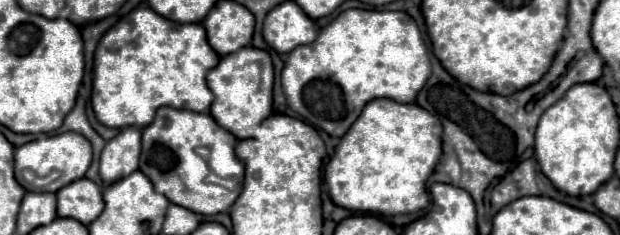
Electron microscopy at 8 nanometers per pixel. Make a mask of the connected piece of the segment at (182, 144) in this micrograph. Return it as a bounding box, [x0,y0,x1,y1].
[140,107,244,215]

